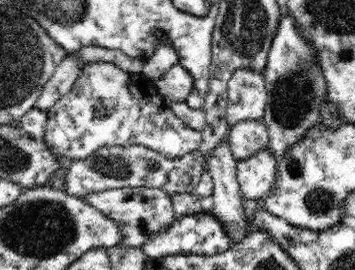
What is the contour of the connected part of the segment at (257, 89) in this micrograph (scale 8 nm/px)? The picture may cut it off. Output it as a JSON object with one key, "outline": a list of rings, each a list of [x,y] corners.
{"outline":[[[236,69],[227,83],[226,120],[231,126],[240,121],[262,121],[268,90],[262,72],[253,69]]]}

